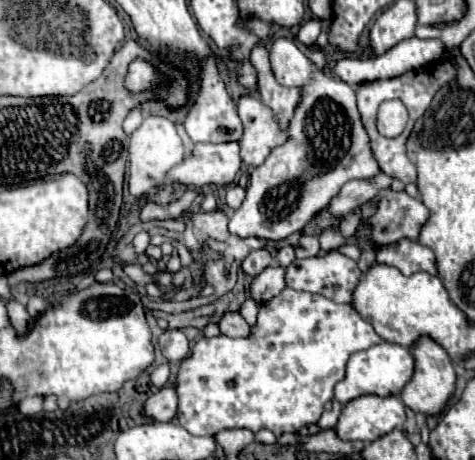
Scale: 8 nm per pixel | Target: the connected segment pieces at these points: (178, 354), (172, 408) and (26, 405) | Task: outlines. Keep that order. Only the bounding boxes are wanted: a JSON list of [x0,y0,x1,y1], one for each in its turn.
[[159,329,191,363],[141,387,177,421],[17,397,43,415]]

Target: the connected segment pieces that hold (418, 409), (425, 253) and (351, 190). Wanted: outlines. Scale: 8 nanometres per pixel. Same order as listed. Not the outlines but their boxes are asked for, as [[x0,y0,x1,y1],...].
[[401,337,455,415],[377,241,437,275],[327,173,393,219]]

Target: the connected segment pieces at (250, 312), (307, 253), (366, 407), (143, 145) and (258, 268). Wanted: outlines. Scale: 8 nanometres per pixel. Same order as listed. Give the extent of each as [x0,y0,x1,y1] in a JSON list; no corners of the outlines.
[[241,299,259,327],[295,235,320,259],[333,395,405,441],[129,115,183,195],[243,251,273,277]]

